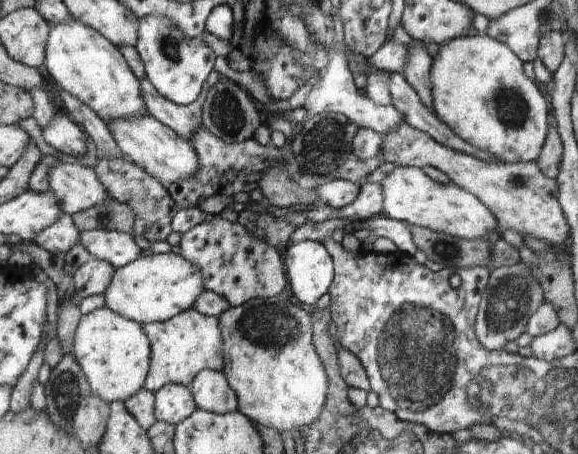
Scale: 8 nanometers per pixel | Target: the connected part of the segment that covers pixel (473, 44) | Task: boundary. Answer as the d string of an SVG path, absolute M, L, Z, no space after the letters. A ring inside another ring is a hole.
M486 33L473 37L456 37L442 44L433 58L432 106L434 113L445 122L462 140L483 151L489 151L498 162L537 162L542 155L541 147L547 133L547 101L524 72L524 62L503 42L490 38Z

